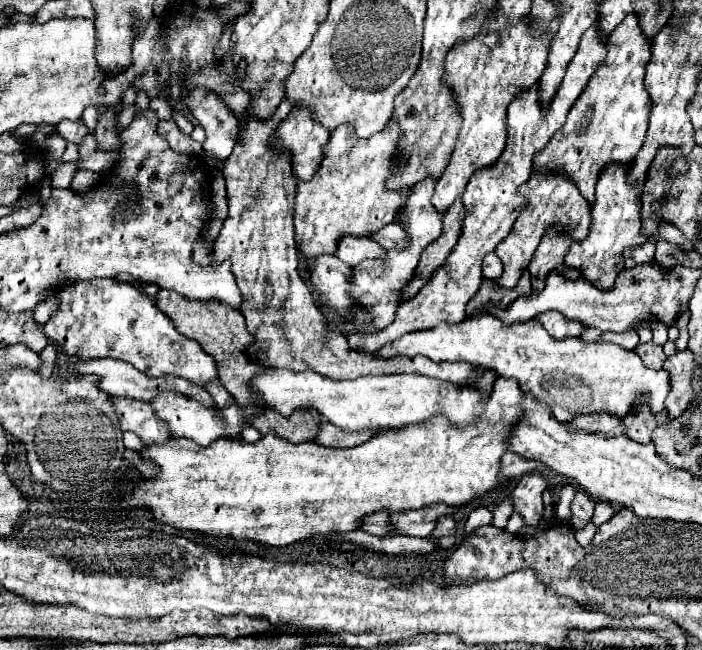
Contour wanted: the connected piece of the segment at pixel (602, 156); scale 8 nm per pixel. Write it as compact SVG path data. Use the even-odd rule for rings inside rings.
M628 14L622 24L606 40L606 60L590 76L580 98L574 102L564 126L552 136L548 146L536 154L534 170L562 168L584 192L584 198L592 204L596 174L610 162L630 162L636 158L648 118L650 98L644 90L644 68L650 62L652 40L642 32L636 14Z

